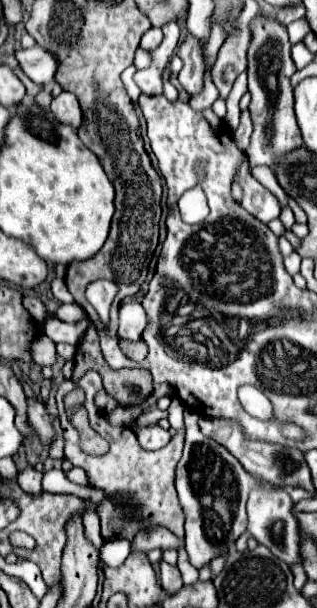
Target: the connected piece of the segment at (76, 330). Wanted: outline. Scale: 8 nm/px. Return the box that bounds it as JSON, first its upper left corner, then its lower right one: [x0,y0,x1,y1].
[43,318,91,346]

